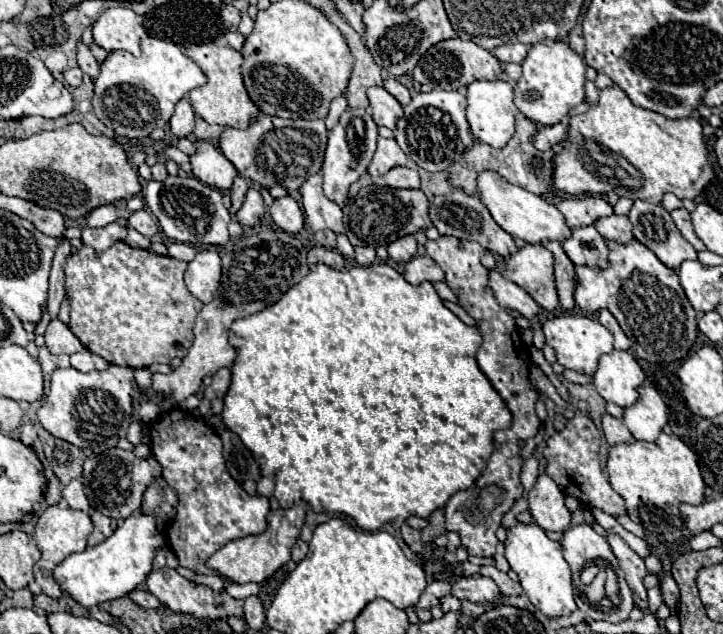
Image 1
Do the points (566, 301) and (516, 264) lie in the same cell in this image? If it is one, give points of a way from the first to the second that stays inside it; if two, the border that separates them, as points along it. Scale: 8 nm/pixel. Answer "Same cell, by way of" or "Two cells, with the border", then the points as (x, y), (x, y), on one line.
Two cells, with the border (544, 245), (548, 250), (550, 250), (550, 252), (552, 252), (554, 257), (553, 265), (555, 274), (555, 285), (557, 288), (559, 298), (558, 308)

